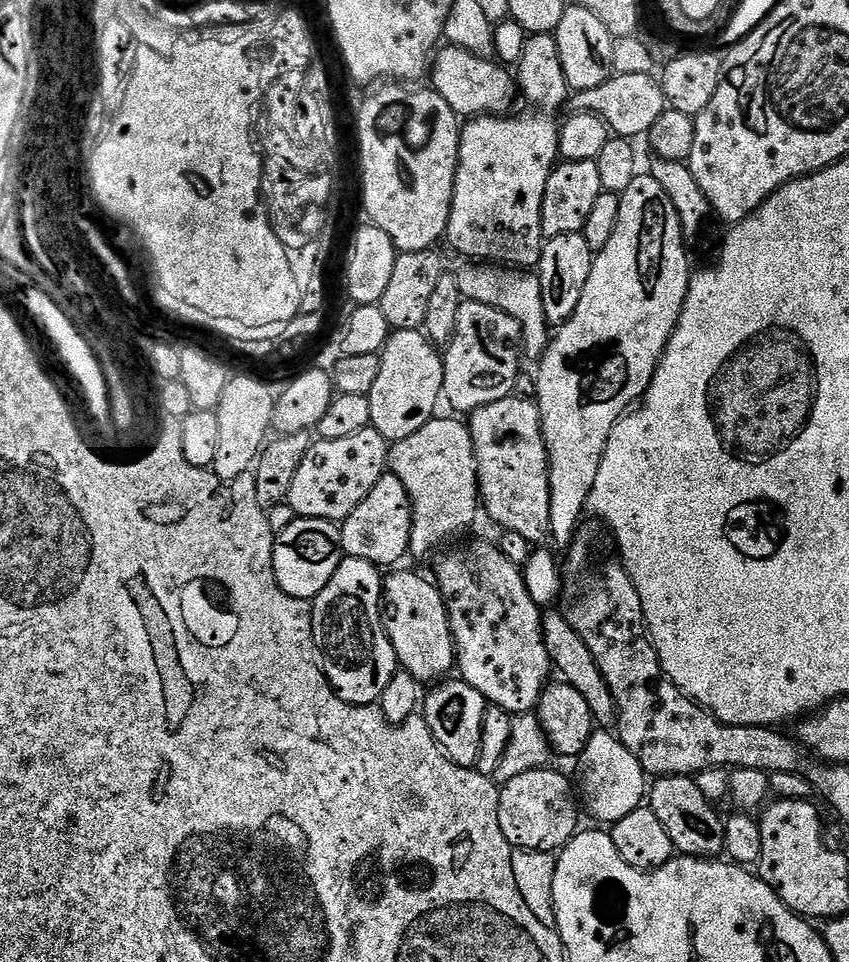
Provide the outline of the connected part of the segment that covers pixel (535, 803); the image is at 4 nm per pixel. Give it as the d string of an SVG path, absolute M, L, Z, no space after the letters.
M552 766L535 768L518 778L510 778L500 788L498 822L502 822L502 834L512 843L513 849L542 850L553 854L572 841L578 831L581 809L578 796L572 793L572 784Z

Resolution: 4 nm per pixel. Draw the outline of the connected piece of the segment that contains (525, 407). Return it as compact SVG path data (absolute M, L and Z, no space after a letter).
M513 394L498 402L490 402L490 406L482 406L471 413L467 425L474 442L483 511L488 511L489 518L501 524L504 532L522 534L522 538L526 538L533 546L543 545L544 539L553 531L550 526L550 474L540 407L536 405L535 399L523 400L520 394Z

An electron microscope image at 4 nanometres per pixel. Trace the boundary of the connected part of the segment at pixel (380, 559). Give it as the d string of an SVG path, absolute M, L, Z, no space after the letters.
M391 474L378 478L374 490L370 490L370 494L358 502L358 510L351 512L340 524L340 537L345 557L362 558L377 566L399 565L396 563L404 555L409 555L414 539L412 503L406 494L406 486L402 486L402 482L398 482L398 478Z

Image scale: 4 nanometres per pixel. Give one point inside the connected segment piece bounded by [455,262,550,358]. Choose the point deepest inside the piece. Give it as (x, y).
(516, 291)

